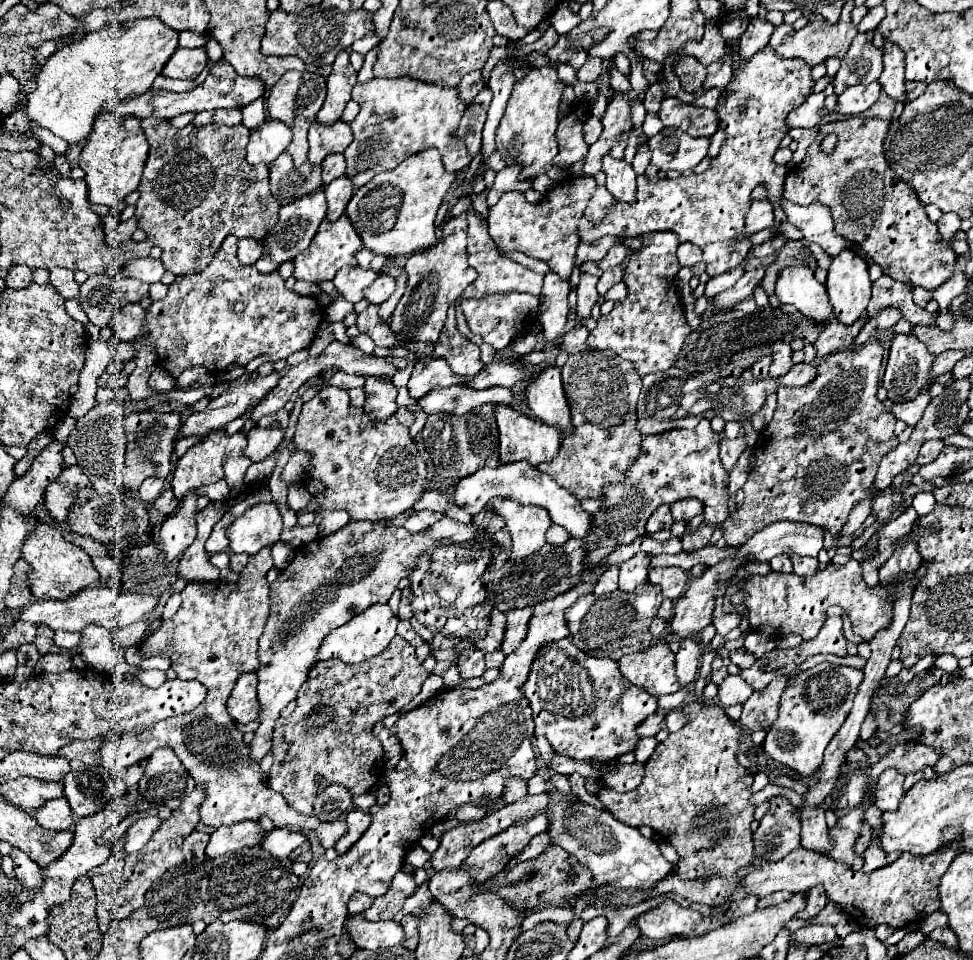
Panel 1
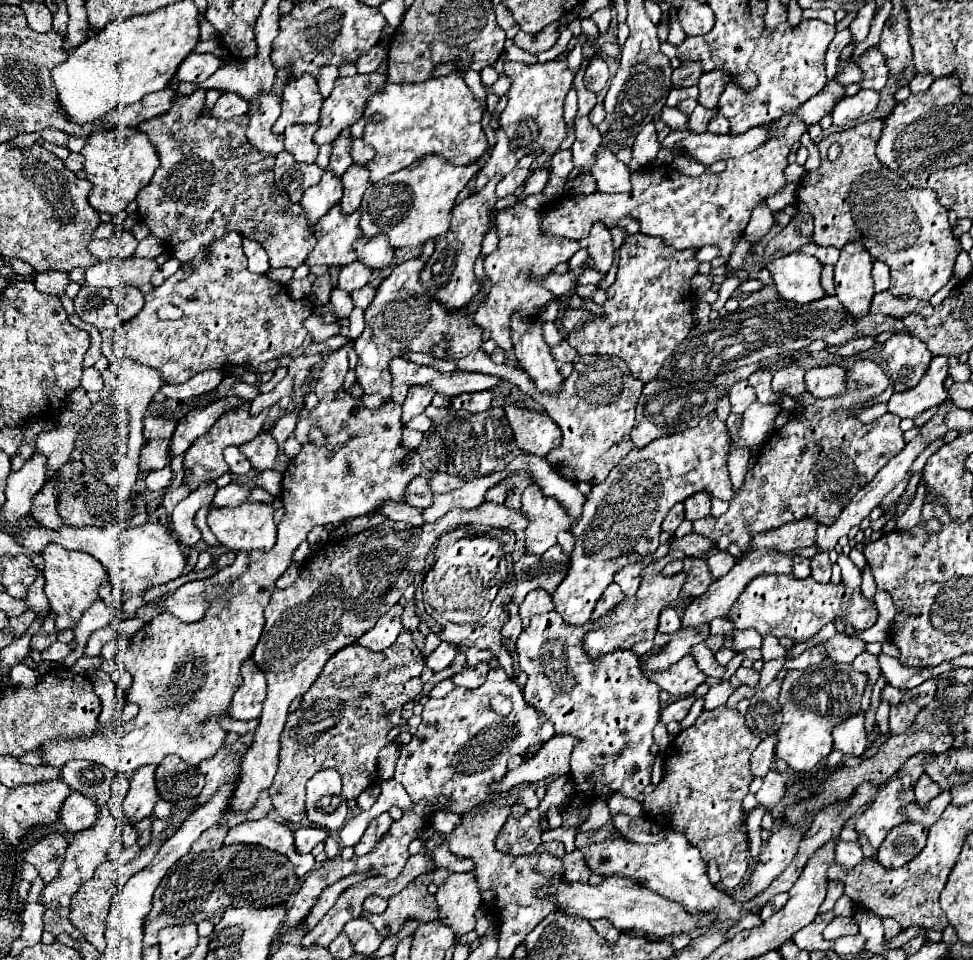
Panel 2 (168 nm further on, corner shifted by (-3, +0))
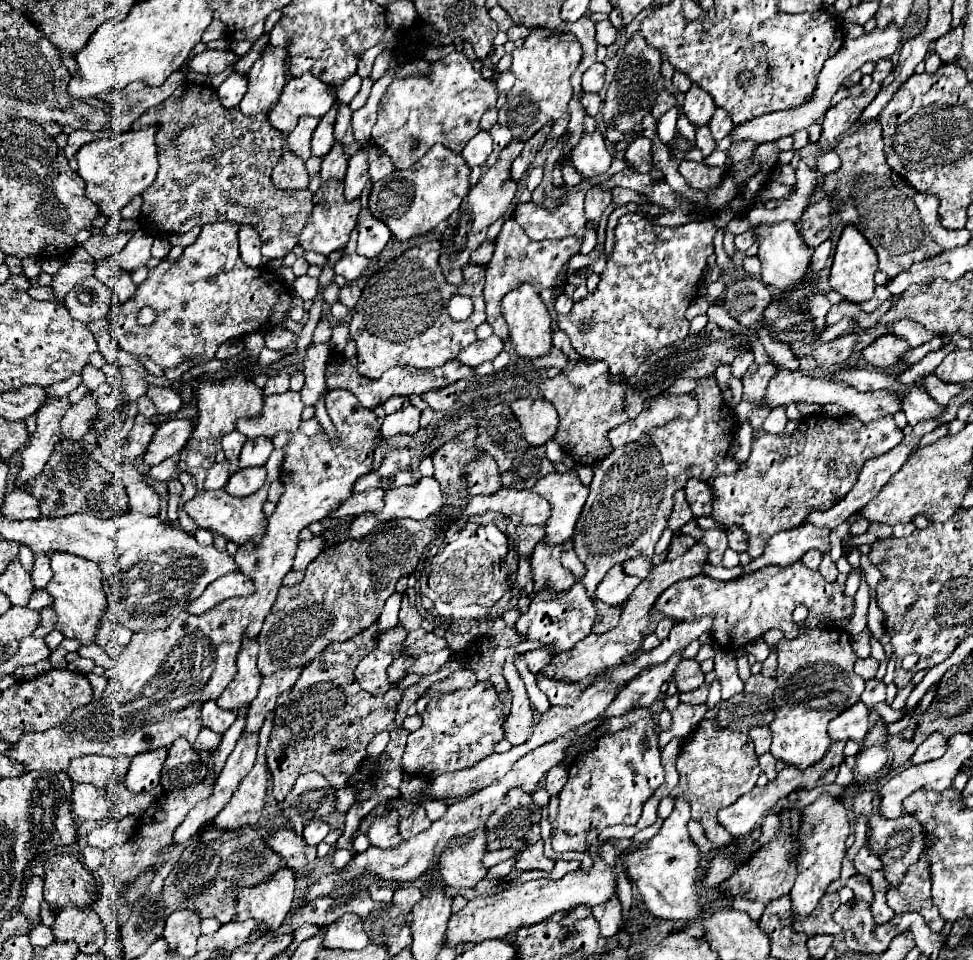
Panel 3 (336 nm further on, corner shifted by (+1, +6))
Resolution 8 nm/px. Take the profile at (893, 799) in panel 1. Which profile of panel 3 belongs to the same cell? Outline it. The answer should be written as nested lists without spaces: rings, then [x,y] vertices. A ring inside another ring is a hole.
[[[932,733],[918,749],[916,753],[912,755],[912,761],[928,761],[928,759],[934,759],[932,755],[944,755],[948,749],[948,739],[940,733]]]

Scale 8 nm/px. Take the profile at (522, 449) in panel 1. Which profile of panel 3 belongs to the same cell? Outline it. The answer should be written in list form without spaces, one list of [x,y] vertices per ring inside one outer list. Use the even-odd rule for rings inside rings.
[[[518,399],[512,405],[514,415],[518,417],[526,441],[530,445],[544,445],[554,437],[558,429],[558,413],[552,403],[546,399]]]

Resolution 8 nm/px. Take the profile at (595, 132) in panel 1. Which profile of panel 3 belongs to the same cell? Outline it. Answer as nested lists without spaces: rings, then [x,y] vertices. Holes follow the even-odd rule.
[[[582,93],[582,103],[584,103],[584,107],[586,107],[588,115],[592,115],[592,117],[594,117],[594,115],[600,111],[602,99],[600,99],[600,95],[598,95],[598,93]]]

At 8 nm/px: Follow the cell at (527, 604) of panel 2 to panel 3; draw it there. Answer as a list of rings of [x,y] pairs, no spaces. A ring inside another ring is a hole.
[[[540,541],[532,553],[532,565],[536,575],[536,591],[542,587],[552,587],[558,591],[566,591],[576,583],[574,575],[560,563],[560,555],[564,551],[564,545],[548,545],[546,541]]]

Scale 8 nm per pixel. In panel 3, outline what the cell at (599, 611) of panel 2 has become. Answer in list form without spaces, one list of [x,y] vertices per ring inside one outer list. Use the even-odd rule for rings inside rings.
[[[594,599],[594,603],[596,603],[598,617],[594,621],[592,633],[604,633],[604,631],[610,631],[612,627],[616,627],[616,623],[620,619],[620,607],[608,607],[608,605],[600,603],[598,599]]]

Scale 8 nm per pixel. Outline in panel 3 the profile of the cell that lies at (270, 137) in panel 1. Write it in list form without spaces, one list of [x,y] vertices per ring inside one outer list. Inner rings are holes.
[[[268,45],[262,57],[248,71],[248,91],[240,101],[240,111],[244,115],[268,113],[276,103],[284,83],[286,83],[286,59],[288,51],[284,47]]]

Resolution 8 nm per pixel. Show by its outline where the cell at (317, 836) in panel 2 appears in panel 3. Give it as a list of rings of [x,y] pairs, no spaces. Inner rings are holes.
[[[312,821],[312,823],[308,823],[308,827],[304,829],[302,837],[306,839],[308,845],[318,845],[328,833],[330,833],[330,825],[328,825],[328,823],[324,823],[324,821]]]

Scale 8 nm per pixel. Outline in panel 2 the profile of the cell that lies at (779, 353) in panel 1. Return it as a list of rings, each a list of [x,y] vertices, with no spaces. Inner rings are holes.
[[[856,359],[846,369],[846,393],[828,399],[816,399],[806,391],[804,374],[805,370],[798,363],[774,371],[774,393],[788,393],[802,405],[802,411],[796,409],[794,419],[762,445],[758,463],[746,475],[744,489],[734,493],[730,509],[716,519],[708,515],[694,521],[694,533],[708,537],[712,543],[726,535],[746,551],[752,535],[778,529],[786,523],[814,519],[820,525],[832,525],[854,493],[868,485],[888,459],[904,449],[906,441],[898,427],[900,417],[886,413],[872,423],[862,423],[856,417],[858,409],[890,385],[890,379],[876,361]]]

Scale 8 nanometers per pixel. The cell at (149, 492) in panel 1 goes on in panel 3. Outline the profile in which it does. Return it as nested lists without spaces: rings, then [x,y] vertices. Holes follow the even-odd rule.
[[[166,459],[164,463],[150,469],[150,475],[158,481],[170,481],[176,475],[176,463],[172,459]]]

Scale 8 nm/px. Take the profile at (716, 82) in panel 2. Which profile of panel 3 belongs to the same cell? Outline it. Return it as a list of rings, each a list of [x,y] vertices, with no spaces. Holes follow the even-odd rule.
[[[692,85],[690,91],[686,93],[686,101],[684,101],[684,115],[688,117],[688,121],[696,127],[708,125],[708,121],[714,115],[716,105],[712,103],[712,97],[702,89]]]

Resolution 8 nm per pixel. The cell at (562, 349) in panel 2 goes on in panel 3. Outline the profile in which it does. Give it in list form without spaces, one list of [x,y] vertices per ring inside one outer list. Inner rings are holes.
[[[550,347],[550,351],[540,357],[540,359],[534,359],[532,361],[532,371],[544,371],[544,369],[550,369],[550,367],[558,367],[558,369],[564,369],[568,365],[568,359],[566,355],[556,349],[556,347]]]

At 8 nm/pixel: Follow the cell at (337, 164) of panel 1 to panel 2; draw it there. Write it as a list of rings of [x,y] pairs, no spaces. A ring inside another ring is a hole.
[[[350,131],[340,133],[340,135],[336,137],[336,141],[334,141],[334,145],[332,145],[332,155],[330,155],[330,165],[328,165],[328,169],[330,169],[336,177],[340,177],[340,175],[354,163],[352,157],[350,157],[350,153],[348,153],[348,149],[350,149],[350,145],[348,145],[348,135],[350,135]]]

